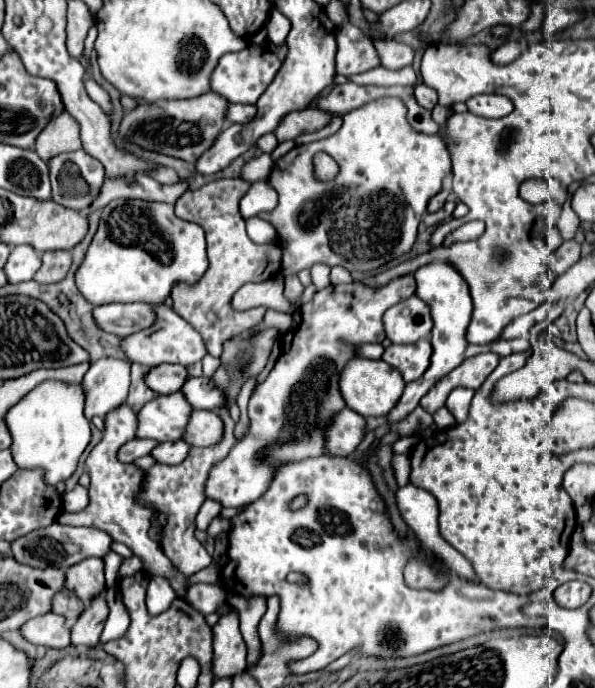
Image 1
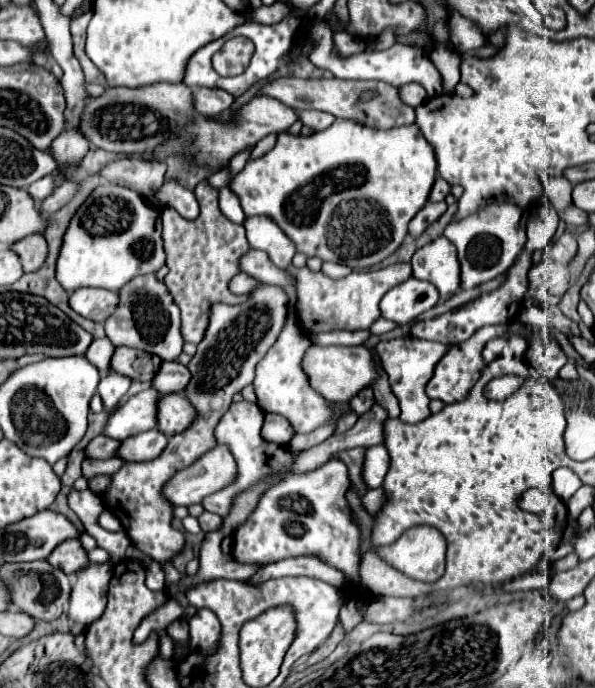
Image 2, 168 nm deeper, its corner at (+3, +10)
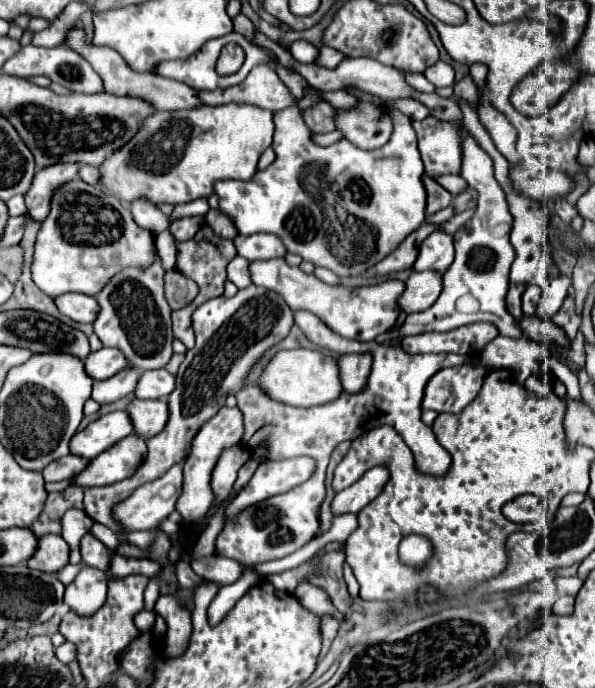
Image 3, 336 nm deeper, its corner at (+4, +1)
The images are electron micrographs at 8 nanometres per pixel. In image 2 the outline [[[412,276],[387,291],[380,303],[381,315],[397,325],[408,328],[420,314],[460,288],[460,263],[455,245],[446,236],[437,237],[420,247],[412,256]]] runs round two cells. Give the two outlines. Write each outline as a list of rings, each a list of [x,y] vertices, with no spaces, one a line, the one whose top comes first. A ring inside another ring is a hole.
[[[446,236],[437,237],[437,239],[433,239],[433,241],[424,245],[424,247],[420,247],[411,260],[412,276],[434,285],[442,299],[459,291],[460,263],[458,262],[457,250]]]
[[[411,276],[386,292],[380,303],[381,315],[408,328],[420,314],[429,311],[441,300],[434,285]]]

